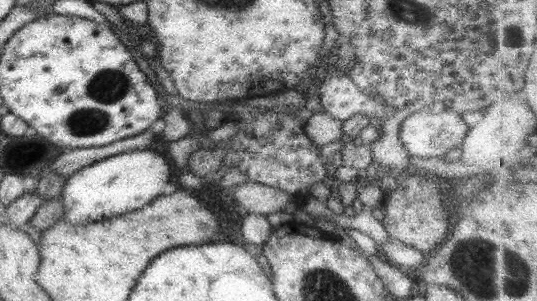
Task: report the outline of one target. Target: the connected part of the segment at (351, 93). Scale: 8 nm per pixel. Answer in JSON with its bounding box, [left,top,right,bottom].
[318,66,390,122]

